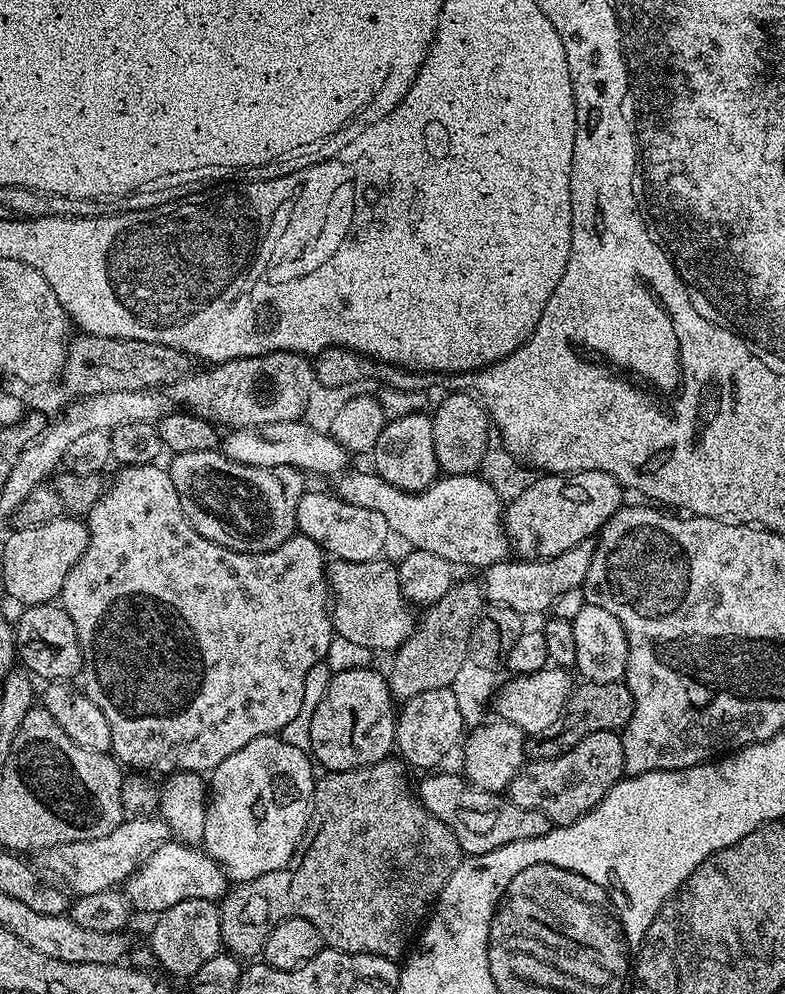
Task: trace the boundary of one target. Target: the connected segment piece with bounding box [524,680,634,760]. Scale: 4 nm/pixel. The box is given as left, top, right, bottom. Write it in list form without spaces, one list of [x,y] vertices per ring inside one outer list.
[[[615,680],[614,682],[580,682],[572,689],[572,696],[564,708],[563,717],[558,730],[543,736],[529,736],[524,742],[524,754],[528,760],[545,760],[560,756],[570,750],[582,738],[599,732],[620,732],[630,722],[630,714],[634,711],[634,698],[628,685]]]

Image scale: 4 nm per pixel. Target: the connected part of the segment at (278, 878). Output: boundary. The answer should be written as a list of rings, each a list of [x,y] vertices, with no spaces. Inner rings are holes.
[[[389,758],[379,760],[377,764],[367,764],[345,772],[327,771],[324,777],[317,779],[312,790],[312,807],[308,810],[308,825],[288,865],[278,870],[270,870],[270,874],[262,874],[253,880],[237,883],[235,887],[225,892],[219,901],[223,947],[233,956],[259,957],[264,951],[264,943],[270,930],[274,930],[274,926],[278,926],[278,922],[282,922],[286,918],[306,918],[306,922],[310,922],[317,928],[318,934],[322,934],[327,947],[336,948],[339,952],[374,954],[375,956],[384,956],[388,960],[399,961],[409,951],[408,943],[411,940],[413,943],[414,937],[421,931],[426,917],[431,913],[436,901],[440,899],[440,892],[446,886],[450,874],[454,874],[454,870],[460,865],[462,859],[458,838],[454,838],[454,834],[450,830],[450,826],[446,826],[446,822],[434,818],[434,814],[430,814],[430,810],[426,810],[426,806],[422,806],[413,785],[412,788],[408,785],[407,774],[409,775],[405,765],[399,759]]]

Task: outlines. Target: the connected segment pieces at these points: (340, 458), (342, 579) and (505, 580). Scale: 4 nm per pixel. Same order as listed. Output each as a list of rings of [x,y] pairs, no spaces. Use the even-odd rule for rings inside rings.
[[[299,419],[260,424],[257,428],[233,428],[223,437],[223,454],[226,458],[242,462],[246,466],[290,466],[299,468],[305,474],[318,472],[322,476],[339,477],[349,467],[347,464],[350,453],[327,431],[319,432],[318,429],[304,423],[303,419]]]
[[[377,558],[366,562],[333,559],[327,565],[332,630],[356,648],[388,652],[399,648],[414,627],[413,605],[404,597],[400,570],[395,563]]]
[[[585,542],[578,548],[571,548],[548,560],[525,560],[523,558],[505,558],[497,564],[483,569],[482,587],[484,595],[491,603],[501,604],[510,610],[519,612],[521,617],[529,618],[535,612],[547,613],[552,603],[566,590],[574,590],[583,585],[586,570],[590,568],[593,545]]]

